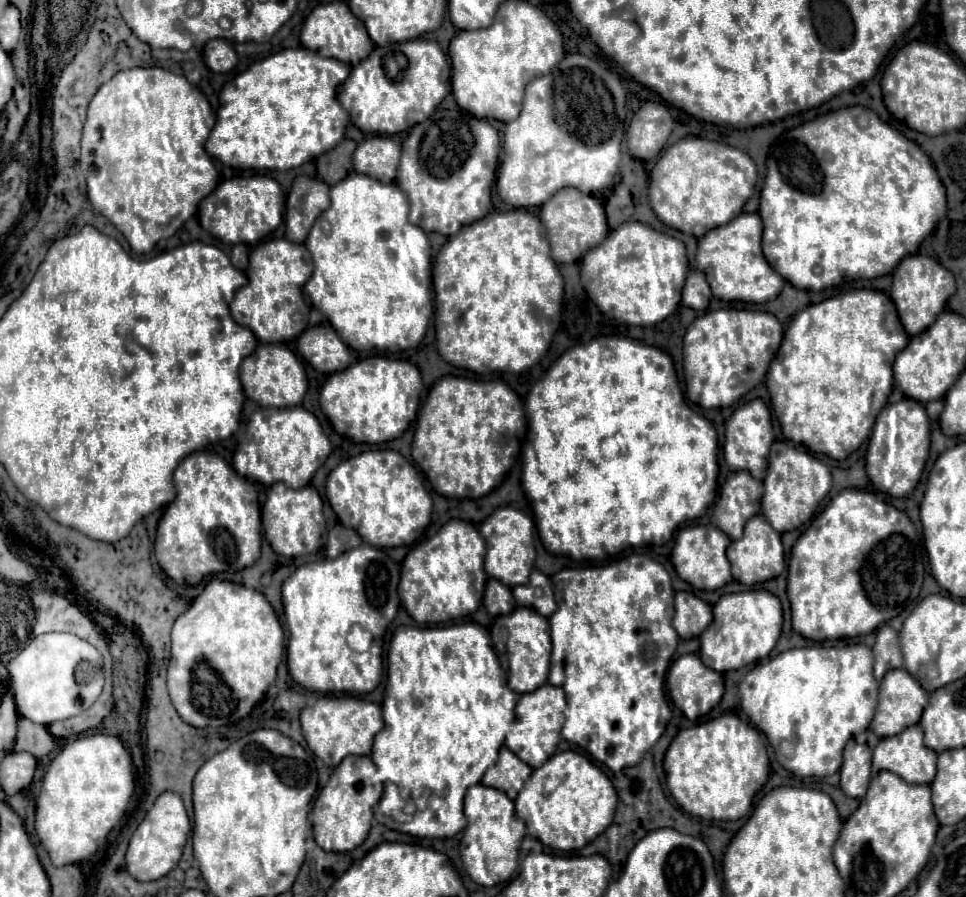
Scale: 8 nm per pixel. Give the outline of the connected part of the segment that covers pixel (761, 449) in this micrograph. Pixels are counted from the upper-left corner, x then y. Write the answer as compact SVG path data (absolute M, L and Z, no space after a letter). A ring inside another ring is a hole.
M753 399L749 403L741 405L739 409L735 409L733 415L729 417L729 421L725 423L723 455L725 455L725 461L731 471L747 471L755 479L765 477L767 453L769 453L769 447L775 439L773 427L771 427L771 411L769 413L767 411L769 411L769 407L761 399Z

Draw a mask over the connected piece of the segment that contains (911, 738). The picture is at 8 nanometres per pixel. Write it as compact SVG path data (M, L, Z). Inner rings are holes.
M911 725L903 733L879 741L873 751L873 771L891 771L909 785L929 785L933 781L933 773L937 773L937 753L923 745L923 729L919 725Z

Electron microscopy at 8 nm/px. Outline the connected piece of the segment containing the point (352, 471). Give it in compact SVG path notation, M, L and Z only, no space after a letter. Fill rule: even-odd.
M391 449L365 451L357 457L351 457L339 463L327 477L327 499L345 527L355 529L365 543L379 547L379 549L403 547L403 545L411 545L419 541L431 521L433 501L421 481L421 475L401 453L391 451Z

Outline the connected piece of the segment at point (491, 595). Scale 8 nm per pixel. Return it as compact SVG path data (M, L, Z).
M497 579L487 581L483 603L485 603L485 609L489 611L489 615L493 615L493 617L511 613L515 609L511 589L507 585L501 585L501 581L497 581Z

